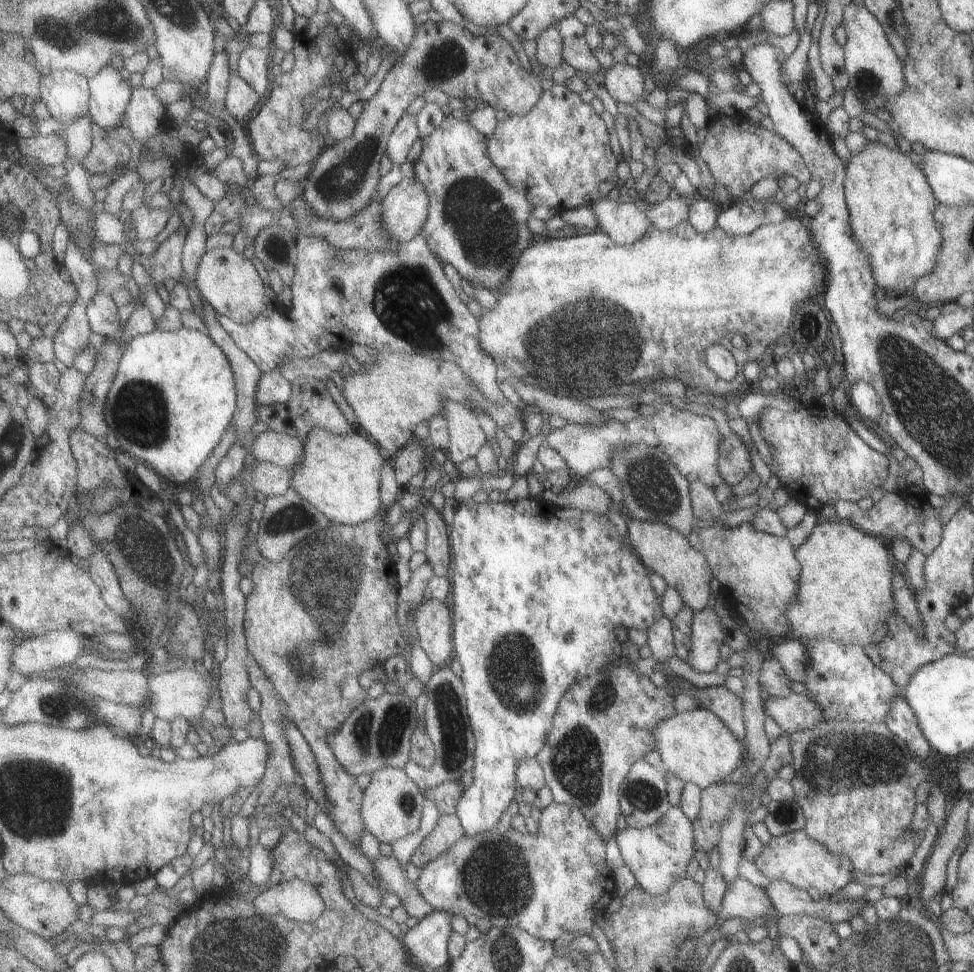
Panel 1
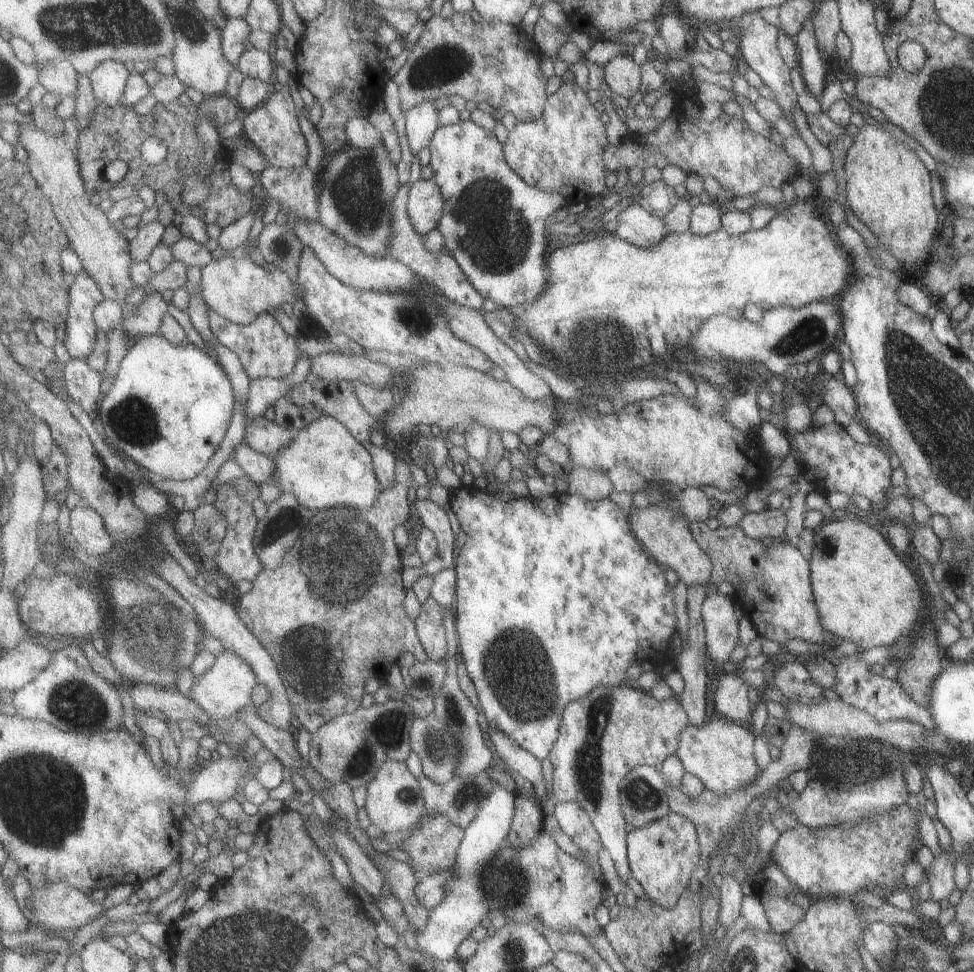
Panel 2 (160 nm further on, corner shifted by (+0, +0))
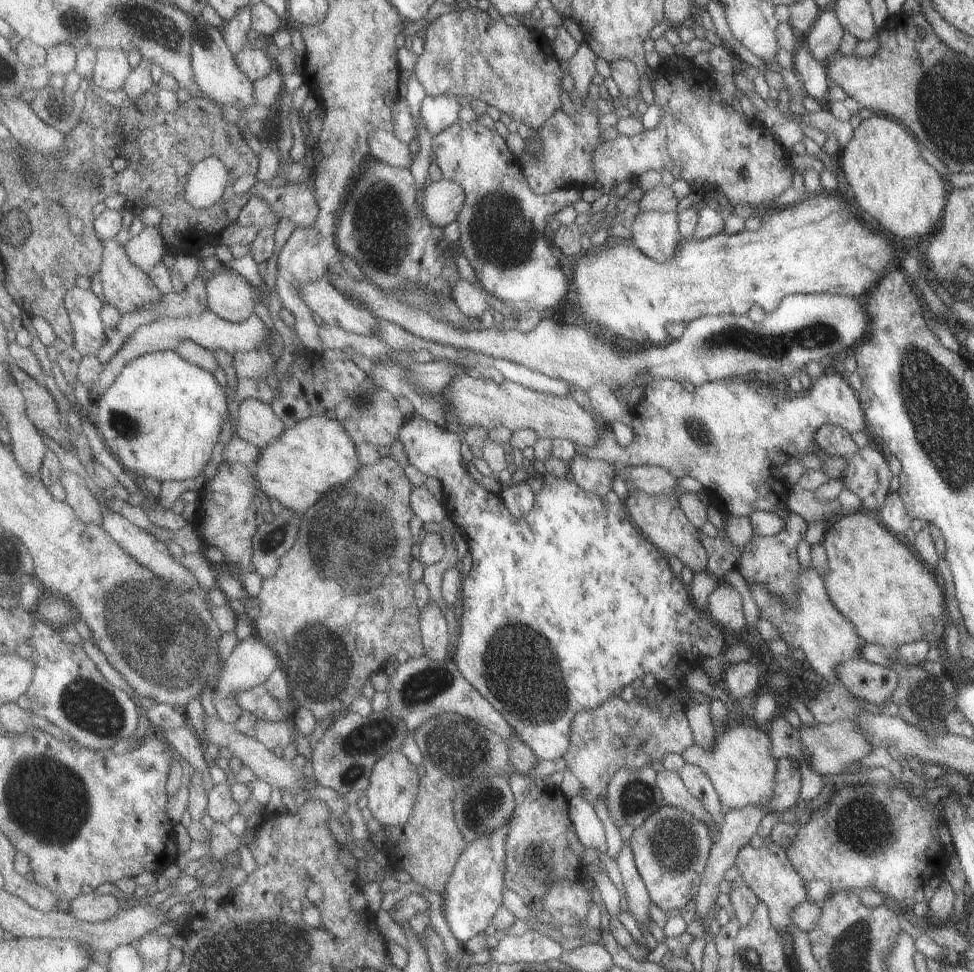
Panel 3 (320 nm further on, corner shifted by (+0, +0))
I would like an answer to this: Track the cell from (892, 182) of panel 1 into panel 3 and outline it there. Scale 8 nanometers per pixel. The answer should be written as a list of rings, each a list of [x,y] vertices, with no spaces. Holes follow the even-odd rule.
[[[876,116],[865,118],[853,130],[849,141],[839,150],[834,164],[841,170],[853,192],[856,206],[877,222],[879,229],[894,241],[902,238],[912,239],[925,233],[934,232],[935,223],[940,220],[941,210],[945,205],[945,181],[920,156],[912,134],[893,119]]]

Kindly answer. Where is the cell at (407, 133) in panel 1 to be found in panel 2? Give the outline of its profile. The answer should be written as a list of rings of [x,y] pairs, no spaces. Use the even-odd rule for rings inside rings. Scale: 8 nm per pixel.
[[[423,101],[405,113],[407,133],[411,150],[417,155],[419,150],[429,146],[434,134],[441,127],[439,108],[433,101]]]

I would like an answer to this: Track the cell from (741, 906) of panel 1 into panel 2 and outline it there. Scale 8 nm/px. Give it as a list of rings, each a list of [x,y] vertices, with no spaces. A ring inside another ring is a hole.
[[[758,896],[765,916],[774,933],[786,933],[805,914],[804,908],[790,903],[783,897]]]

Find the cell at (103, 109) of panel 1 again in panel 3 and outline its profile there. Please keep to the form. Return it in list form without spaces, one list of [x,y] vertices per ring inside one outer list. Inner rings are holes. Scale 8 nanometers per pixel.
[[[103,48],[98,52],[93,81],[95,88],[106,91],[124,89],[125,80],[131,74],[131,64],[127,60],[127,52],[117,48]]]

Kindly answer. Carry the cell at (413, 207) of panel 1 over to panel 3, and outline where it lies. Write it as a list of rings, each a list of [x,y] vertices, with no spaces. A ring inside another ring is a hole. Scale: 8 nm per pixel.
[[[442,179],[433,181],[422,192],[421,208],[424,220],[433,222],[433,228],[444,228],[457,221],[457,216],[465,204],[463,186]]]

